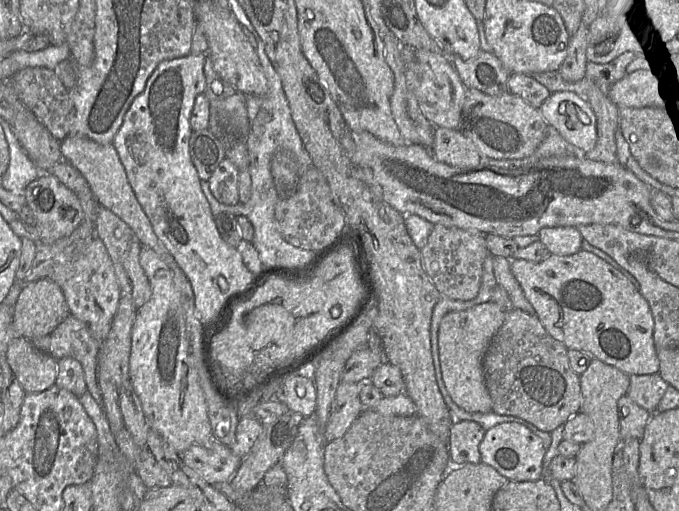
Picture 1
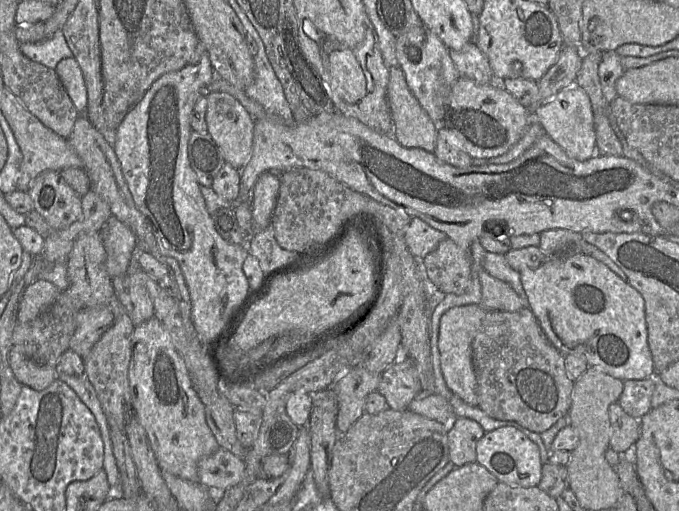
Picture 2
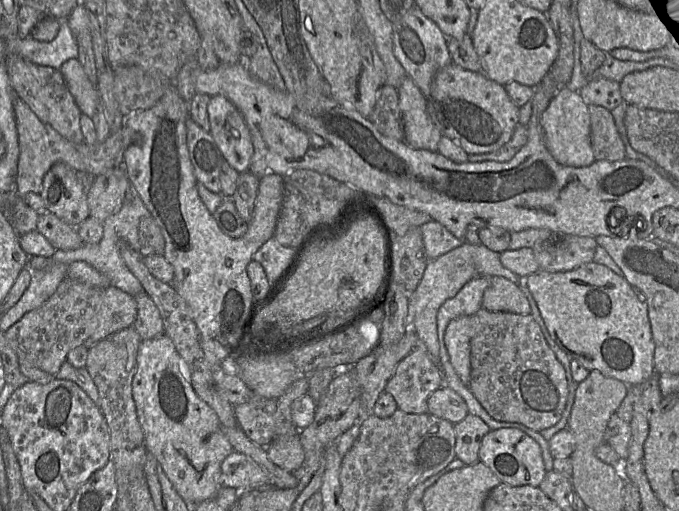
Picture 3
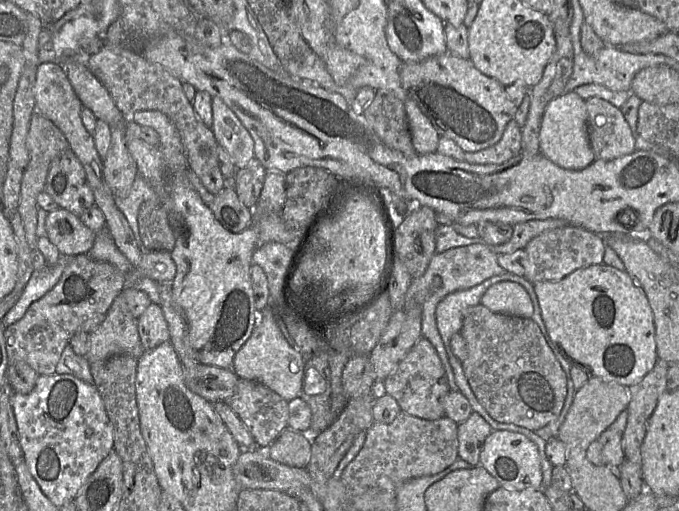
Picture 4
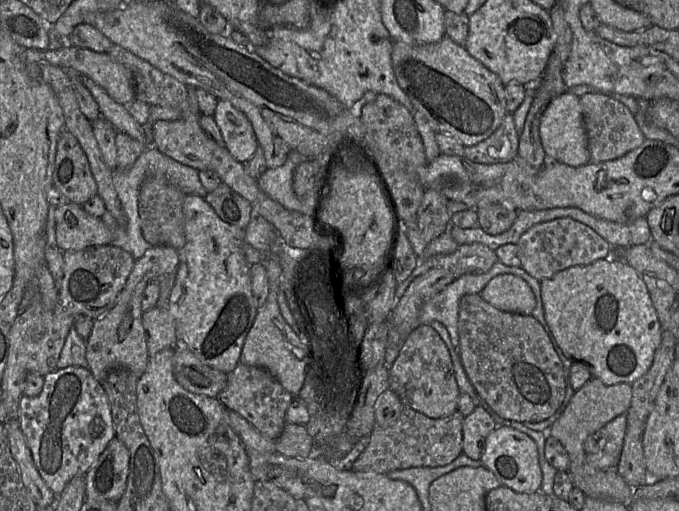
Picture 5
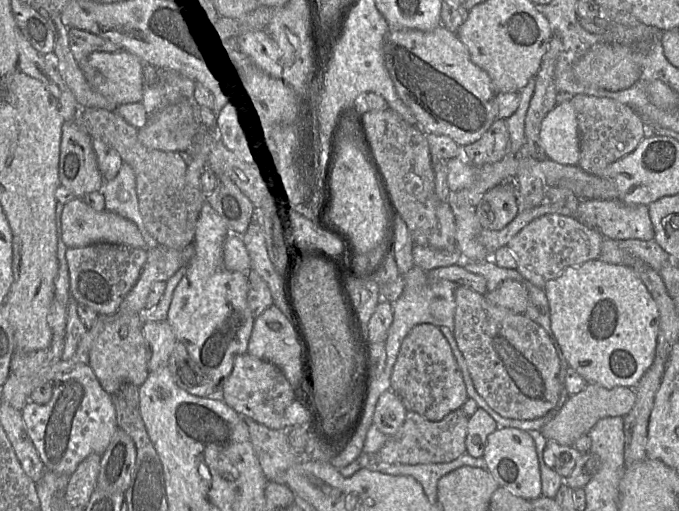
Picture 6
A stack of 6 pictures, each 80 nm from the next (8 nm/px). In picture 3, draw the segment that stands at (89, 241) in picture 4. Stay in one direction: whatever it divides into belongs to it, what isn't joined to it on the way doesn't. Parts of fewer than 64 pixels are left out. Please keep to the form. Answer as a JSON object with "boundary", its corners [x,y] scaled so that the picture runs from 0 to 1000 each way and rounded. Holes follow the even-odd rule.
{"boundary":[[[74,415],[57,417],[54,452],[59,454],[82,489],[112,489],[124,479],[110,444],[96,436]]]}

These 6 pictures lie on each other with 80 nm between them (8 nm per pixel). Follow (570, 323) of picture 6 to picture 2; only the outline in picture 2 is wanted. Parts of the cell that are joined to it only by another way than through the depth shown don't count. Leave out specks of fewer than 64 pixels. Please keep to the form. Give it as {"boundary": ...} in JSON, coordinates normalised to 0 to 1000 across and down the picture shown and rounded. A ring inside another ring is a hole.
{"boundary":[[[859,493],[828,495],[822,501],[809,501],[809,505],[792,524],[772,524],[763,532],[766,536],[770,564],[776,575],[782,609],[786,613],[807,663],[825,689],[831,695],[857,695],[863,703],[867,716],[878,716],[891,730],[918,746],[929,742],[950,742],[956,736],[966,736],[962,701],[954,671],[950,589],[944,573],[926,554],[925,546],[916,546],[888,513]]]}

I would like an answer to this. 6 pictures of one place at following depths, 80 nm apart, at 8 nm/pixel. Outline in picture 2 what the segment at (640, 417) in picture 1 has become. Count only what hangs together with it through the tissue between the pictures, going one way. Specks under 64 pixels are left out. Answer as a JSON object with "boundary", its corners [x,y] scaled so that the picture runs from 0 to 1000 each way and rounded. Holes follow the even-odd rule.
{"boundary":[[[906,787],[897,796],[900,828],[898,875],[907,885],[928,886],[944,847],[944,824],[923,810]]]}

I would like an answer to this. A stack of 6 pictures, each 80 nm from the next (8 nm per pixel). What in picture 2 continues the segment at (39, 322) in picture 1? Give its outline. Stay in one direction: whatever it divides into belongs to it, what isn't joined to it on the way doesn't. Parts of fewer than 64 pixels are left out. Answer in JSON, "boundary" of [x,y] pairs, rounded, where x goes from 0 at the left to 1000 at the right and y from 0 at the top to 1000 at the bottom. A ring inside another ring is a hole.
{"boundary":[[[53,548],[34,571],[27,601],[27,632],[40,632],[66,611],[87,581],[90,569],[68,548]]]}

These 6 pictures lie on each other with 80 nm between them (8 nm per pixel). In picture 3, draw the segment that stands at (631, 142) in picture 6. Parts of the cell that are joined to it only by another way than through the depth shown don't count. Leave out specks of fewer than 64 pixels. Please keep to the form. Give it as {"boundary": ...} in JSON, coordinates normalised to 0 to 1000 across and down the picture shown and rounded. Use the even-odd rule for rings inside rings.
{"boundary":[[[867,205],[869,278],[876,313],[922,311],[920,282],[910,258],[901,217]]]}

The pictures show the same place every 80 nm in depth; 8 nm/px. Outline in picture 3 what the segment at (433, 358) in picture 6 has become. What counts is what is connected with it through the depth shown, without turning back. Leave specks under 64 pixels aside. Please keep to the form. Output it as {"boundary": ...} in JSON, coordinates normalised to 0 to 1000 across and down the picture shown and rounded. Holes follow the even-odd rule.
{"boundary":[[[614,675],[586,714],[567,767],[582,781],[586,800],[608,810],[630,808],[630,779],[652,751],[649,722],[623,675]]]}

